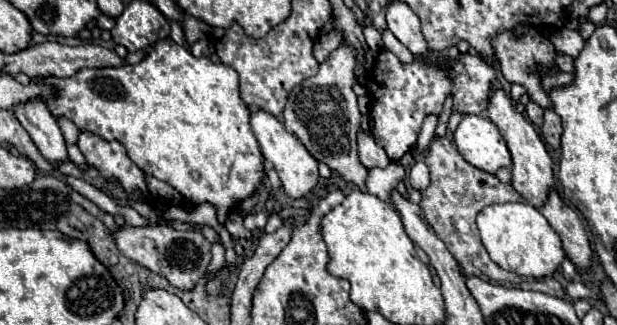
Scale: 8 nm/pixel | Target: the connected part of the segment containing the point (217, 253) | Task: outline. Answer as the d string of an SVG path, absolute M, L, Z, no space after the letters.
M215 242L213 248L211 248L211 254L213 254L213 258L211 258L211 264L209 264L209 270L207 272L209 274L215 274L225 264L225 248L223 248L223 244Z

